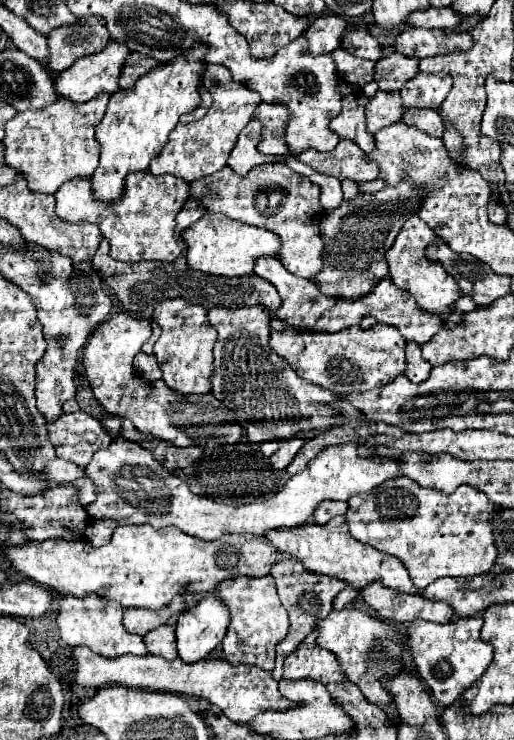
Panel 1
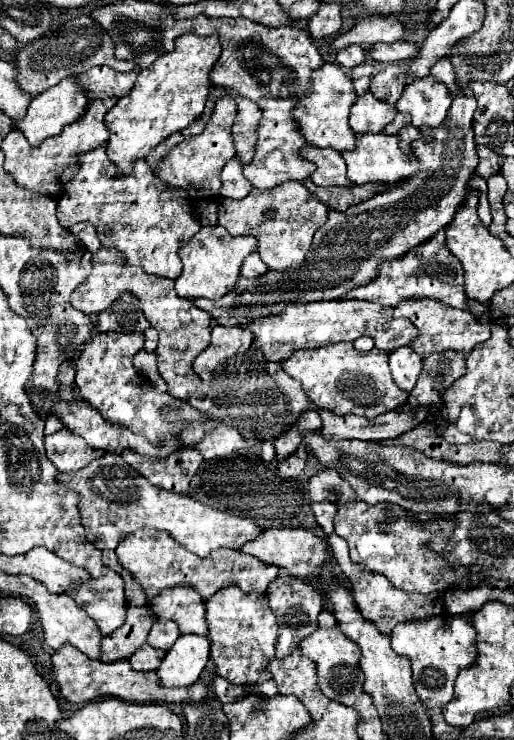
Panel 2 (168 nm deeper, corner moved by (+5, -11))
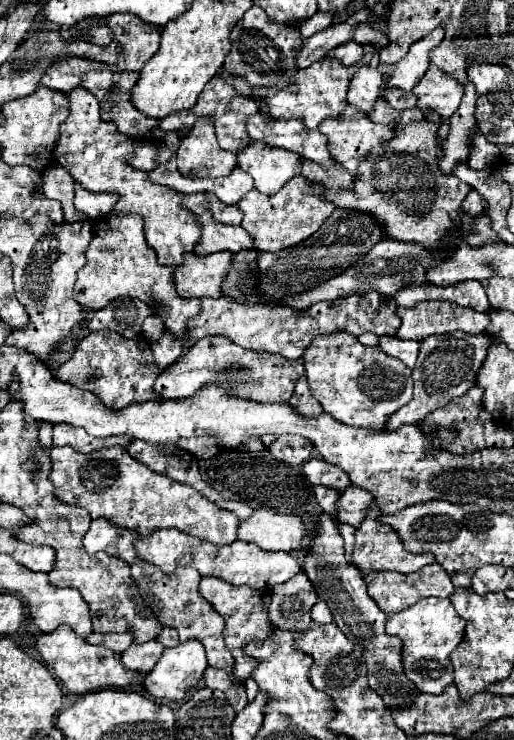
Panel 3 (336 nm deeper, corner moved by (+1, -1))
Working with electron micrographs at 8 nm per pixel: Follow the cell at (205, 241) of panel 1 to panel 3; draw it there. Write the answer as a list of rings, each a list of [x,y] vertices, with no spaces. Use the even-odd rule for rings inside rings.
[[[195,252],[185,254],[185,262],[175,270],[175,286],[181,298],[219,298],[221,286],[231,270],[233,252],[213,252],[199,256]]]

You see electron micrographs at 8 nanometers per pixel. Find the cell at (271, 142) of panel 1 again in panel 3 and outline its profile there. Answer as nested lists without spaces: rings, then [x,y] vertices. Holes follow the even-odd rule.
[[[215,74],[211,78],[211,82],[203,88],[203,92],[199,94],[197,98],[197,104],[189,110],[189,112],[183,112],[183,114],[171,114],[171,118],[163,118],[163,122],[159,124],[165,132],[169,130],[189,130],[193,124],[195,124],[195,118],[199,116],[209,116],[213,118],[215,122],[215,130],[217,130],[217,142],[223,150],[231,150],[231,152],[241,152],[249,146],[251,142],[251,136],[247,134],[247,120],[251,116],[255,116],[259,112],[259,106],[255,100],[251,98],[245,98],[241,94],[237,94],[237,90],[227,84],[227,80],[223,80],[223,76]]]

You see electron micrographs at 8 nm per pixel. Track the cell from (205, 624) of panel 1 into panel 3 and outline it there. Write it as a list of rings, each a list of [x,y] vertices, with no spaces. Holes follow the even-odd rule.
[[[193,638],[179,646],[165,648],[143,686],[155,698],[181,700],[185,692],[199,682],[205,668],[205,646],[201,640]]]

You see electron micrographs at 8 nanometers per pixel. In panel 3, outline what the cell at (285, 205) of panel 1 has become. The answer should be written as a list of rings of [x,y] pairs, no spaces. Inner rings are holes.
[[[295,176],[289,182],[283,184],[283,188],[277,194],[265,196],[257,190],[251,190],[245,194],[237,208],[243,212],[241,226],[249,232],[249,236],[255,240],[255,248],[263,252],[279,254],[283,248],[291,248],[307,240],[311,234],[319,230],[319,226],[333,214],[335,204],[327,202],[319,190],[321,184],[309,182],[303,176]]]

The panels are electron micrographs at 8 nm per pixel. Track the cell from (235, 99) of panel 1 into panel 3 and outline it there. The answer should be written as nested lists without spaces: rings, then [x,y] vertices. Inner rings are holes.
[[[199,118],[177,150],[177,168],[185,178],[221,178],[231,174],[237,154],[217,144],[215,124]]]

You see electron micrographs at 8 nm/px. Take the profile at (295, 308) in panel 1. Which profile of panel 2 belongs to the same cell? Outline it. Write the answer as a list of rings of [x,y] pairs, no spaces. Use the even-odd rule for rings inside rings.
[[[257,252],[247,256],[247,260],[243,262],[243,268],[241,268],[241,276],[245,276],[245,278],[259,278],[265,272],[267,272],[267,266],[263,264],[263,260],[259,258]]]

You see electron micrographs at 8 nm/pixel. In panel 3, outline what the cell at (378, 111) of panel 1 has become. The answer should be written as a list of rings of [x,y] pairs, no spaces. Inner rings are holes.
[[[361,66],[353,74],[351,84],[349,84],[349,94],[347,94],[349,106],[369,114],[375,102],[381,98],[381,86],[383,86],[383,74],[379,70]]]

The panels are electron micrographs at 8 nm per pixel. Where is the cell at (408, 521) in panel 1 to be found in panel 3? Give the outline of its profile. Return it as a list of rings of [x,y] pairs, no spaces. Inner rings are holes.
[[[371,502],[371,506],[367,508],[367,516],[365,520],[361,522],[361,526],[355,530],[355,550],[353,550],[353,560],[357,560],[357,568],[363,570],[363,572],[369,572],[369,570],[393,570],[393,572],[401,572],[401,574],[407,574],[407,572],[417,572],[421,570],[423,566],[427,564],[433,564],[435,562],[435,556],[431,552],[427,554],[413,554],[413,552],[407,552],[399,534],[383,524],[379,520],[379,516],[383,516],[383,512],[379,510],[379,506],[375,502]]]

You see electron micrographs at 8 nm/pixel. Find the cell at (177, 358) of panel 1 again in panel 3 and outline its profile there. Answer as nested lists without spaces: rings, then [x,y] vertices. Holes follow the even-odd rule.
[[[105,214],[95,220],[93,240],[85,252],[87,264],[77,272],[75,282],[75,300],[91,310],[101,310],[113,298],[135,296],[165,322],[167,332],[183,342],[181,356],[187,354],[189,346],[189,320],[195,318],[201,310],[199,298],[179,298],[173,282],[173,266],[161,266],[155,252],[147,246],[143,236],[143,220],[137,214]]]

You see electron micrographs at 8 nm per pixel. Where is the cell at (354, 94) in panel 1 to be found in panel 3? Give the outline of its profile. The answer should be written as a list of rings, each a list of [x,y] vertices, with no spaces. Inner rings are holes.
[[[321,58],[319,62],[313,62],[309,68],[299,70],[295,82],[291,82],[291,86],[287,90],[263,90],[263,88],[251,88],[247,86],[247,82],[239,82],[235,78],[231,78],[231,74],[227,74],[225,70],[219,70],[219,74],[231,82],[231,86],[235,86],[235,90],[239,90],[239,94],[243,96],[251,96],[251,98],[265,98],[269,112],[273,118],[277,120],[291,120],[297,118],[305,124],[307,130],[317,130],[319,124],[327,118],[339,118],[343,114],[343,110],[347,108],[347,88],[349,88],[349,68],[343,66],[337,58]]]

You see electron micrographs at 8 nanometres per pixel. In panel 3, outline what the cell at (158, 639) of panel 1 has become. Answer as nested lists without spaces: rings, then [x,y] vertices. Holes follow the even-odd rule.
[[[157,640],[151,642],[143,642],[143,644],[133,644],[129,646],[123,654],[121,654],[121,662],[123,666],[127,666],[129,670],[137,670],[141,674],[147,674],[153,670],[153,666],[157,664],[161,652],[163,652],[163,644],[159,644]]]

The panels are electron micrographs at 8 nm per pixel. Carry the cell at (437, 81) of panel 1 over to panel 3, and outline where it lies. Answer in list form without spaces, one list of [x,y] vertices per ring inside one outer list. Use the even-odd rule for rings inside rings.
[[[431,64],[427,74],[411,92],[417,96],[417,108],[421,112],[435,112],[447,120],[459,108],[463,84],[455,82],[449,74]]]

